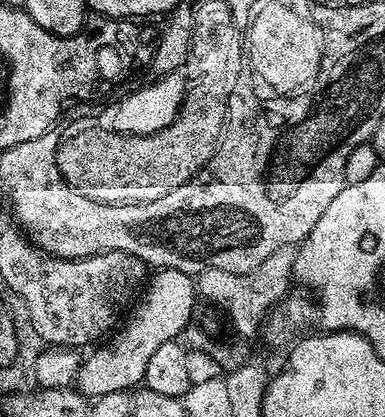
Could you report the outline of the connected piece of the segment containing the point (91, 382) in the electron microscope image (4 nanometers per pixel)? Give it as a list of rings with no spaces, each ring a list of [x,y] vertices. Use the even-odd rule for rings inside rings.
[[[176,268],[155,270],[145,282],[144,290],[135,300],[133,307],[125,316],[124,322],[105,340],[99,344],[96,351],[92,352],[81,362],[79,375],[76,380],[77,390],[88,399],[95,399],[106,394],[127,392],[134,385],[139,386],[145,377],[146,366],[163,343],[175,340],[183,329],[193,320],[194,299],[196,300],[196,285],[191,274],[178,271]]]

